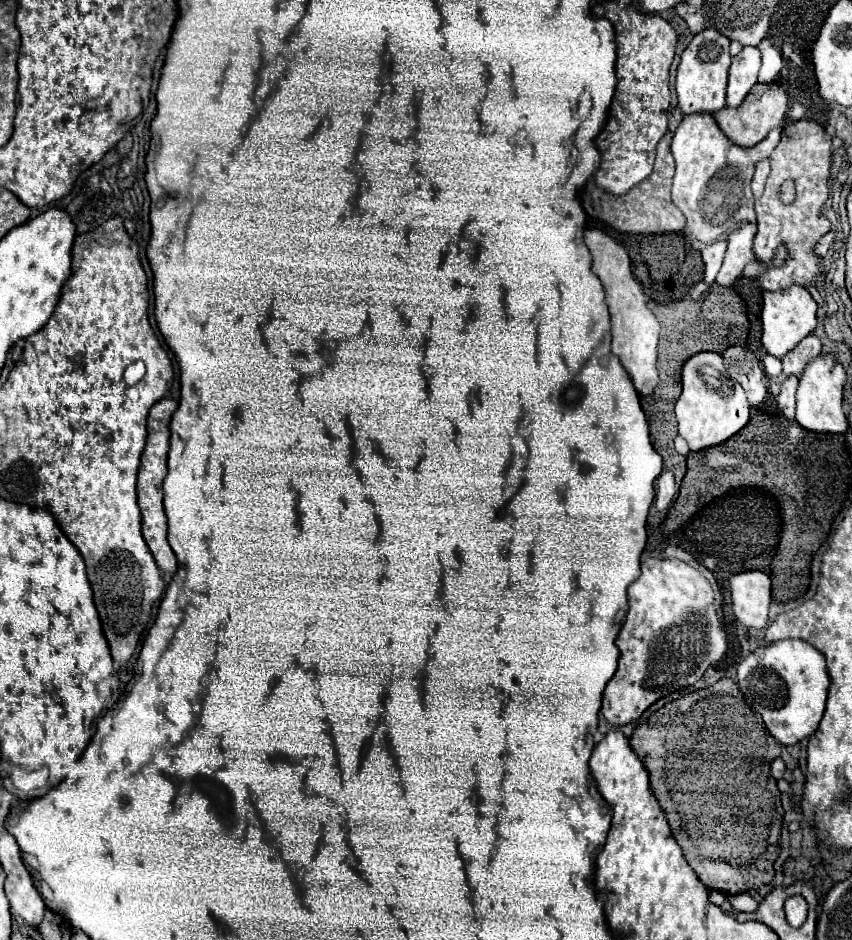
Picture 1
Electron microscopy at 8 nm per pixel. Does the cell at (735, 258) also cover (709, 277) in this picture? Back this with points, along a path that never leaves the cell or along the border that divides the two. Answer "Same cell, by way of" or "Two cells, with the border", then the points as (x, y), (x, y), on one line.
Two cells, with the border (715, 285), (718, 272), (720, 272), (720, 268), (722, 268), (725, 253), (727, 250), (727, 239), (725, 237)

